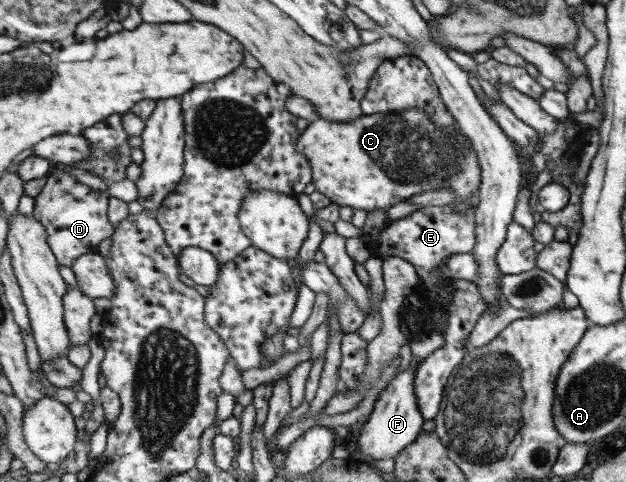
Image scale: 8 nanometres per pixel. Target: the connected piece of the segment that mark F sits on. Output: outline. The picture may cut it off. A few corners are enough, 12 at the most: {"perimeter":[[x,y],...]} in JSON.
{"perimeter":[[412,358],[381,393],[357,441],[394,459],[422,433]]}

